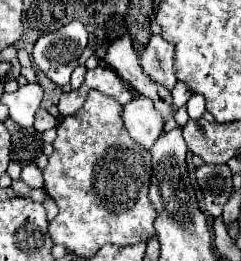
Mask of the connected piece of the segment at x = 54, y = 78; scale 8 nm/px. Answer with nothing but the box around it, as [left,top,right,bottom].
[34,21,88,87]

